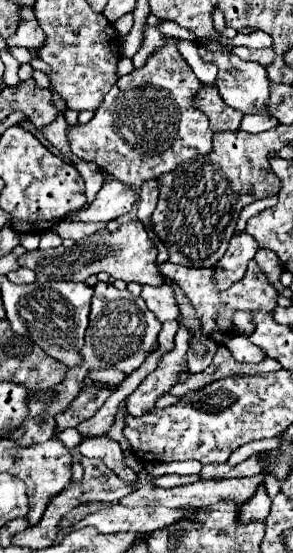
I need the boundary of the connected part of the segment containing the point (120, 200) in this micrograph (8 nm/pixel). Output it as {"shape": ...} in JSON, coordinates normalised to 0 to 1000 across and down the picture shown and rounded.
{"shape":[[[372,324],[372,327],[358,327],[345,345],[331,349],[331,360],[311,367],[311,374],[263,382],[229,400],[331,403],[331,400],[399,396],[399,392],[440,385],[461,367],[468,367],[468,349],[440,335],[427,335],[399,324]]]}

